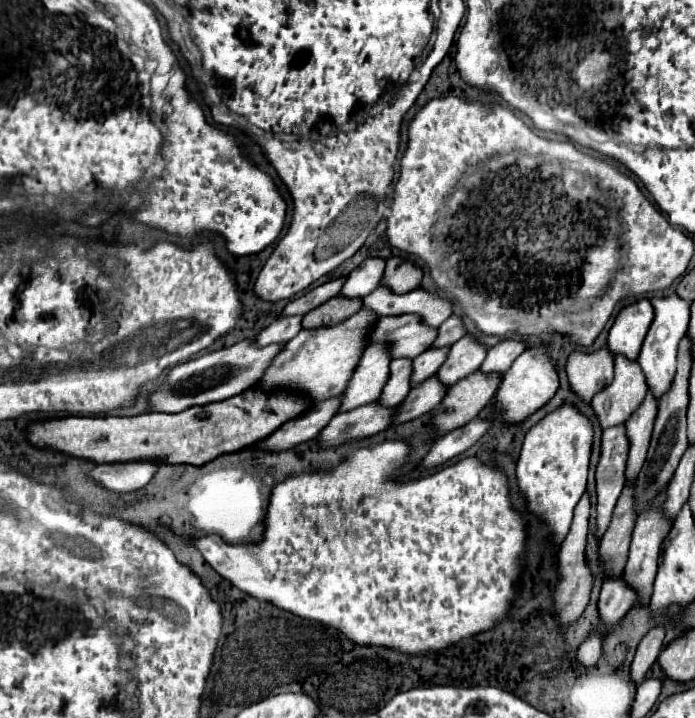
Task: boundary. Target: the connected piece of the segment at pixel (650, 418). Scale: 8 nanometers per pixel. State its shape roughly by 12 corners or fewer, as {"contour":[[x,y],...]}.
{"contour":[[648,396],[626,422],[628,480],[644,464],[658,400]]}

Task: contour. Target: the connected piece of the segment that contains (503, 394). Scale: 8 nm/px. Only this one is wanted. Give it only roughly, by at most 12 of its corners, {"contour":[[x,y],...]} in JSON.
{"contour":[[532,346],[502,376],[494,410],[520,422],[558,390],[548,346]]}

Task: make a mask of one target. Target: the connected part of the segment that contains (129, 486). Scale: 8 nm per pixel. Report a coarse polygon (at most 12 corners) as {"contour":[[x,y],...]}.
{"contour":[[158,460],[98,464],[90,476],[108,490],[132,492],[158,472]]}

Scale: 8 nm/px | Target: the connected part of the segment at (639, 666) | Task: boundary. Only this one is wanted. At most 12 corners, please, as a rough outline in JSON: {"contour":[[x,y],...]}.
{"contour":[[654,626],[638,644],[632,678],[640,682],[664,646],[664,628]]}

